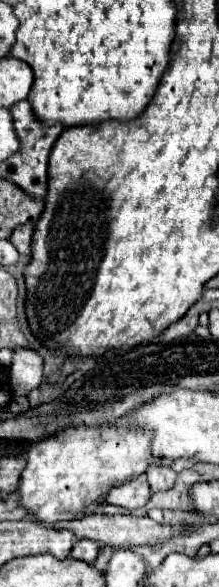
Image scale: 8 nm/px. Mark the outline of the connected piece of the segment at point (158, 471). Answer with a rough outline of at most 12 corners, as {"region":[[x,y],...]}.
{"region":[[169,465],[151,467],[147,473],[153,493],[169,491],[177,473]]}

